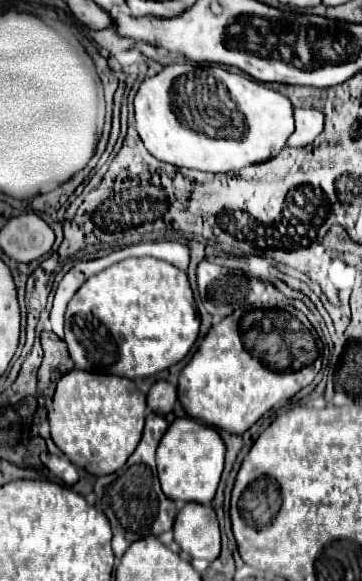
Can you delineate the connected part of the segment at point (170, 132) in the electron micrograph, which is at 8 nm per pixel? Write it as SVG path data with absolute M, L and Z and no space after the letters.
M204 62L164 66L162 72L146 78L134 96L136 132L148 152L162 162L206 172L230 172L264 162L278 154L286 140L288 146L308 146L322 132L324 114L298 108L292 118L292 110L290 100L280 92Z

